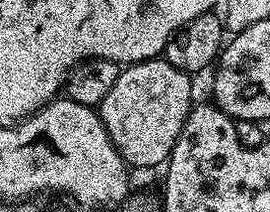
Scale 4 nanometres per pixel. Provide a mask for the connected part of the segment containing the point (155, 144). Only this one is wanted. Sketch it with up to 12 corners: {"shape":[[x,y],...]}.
{"shape":[[164,59],[120,72],[97,112],[128,166],[162,166],[193,104]]}

